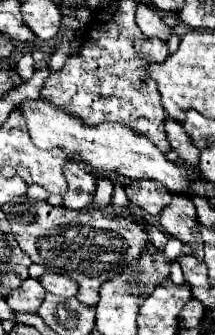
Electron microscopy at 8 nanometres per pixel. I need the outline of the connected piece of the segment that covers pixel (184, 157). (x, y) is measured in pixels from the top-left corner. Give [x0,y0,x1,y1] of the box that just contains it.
[164,118,198,168]

